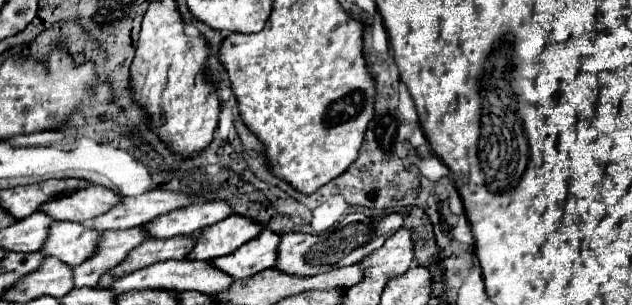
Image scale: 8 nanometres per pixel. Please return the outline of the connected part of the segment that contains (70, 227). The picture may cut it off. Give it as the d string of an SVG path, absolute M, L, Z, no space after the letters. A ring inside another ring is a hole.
M51 222L49 238L39 252L47 258L59 258L69 266L77 266L93 254L99 236L99 232L77 222Z

